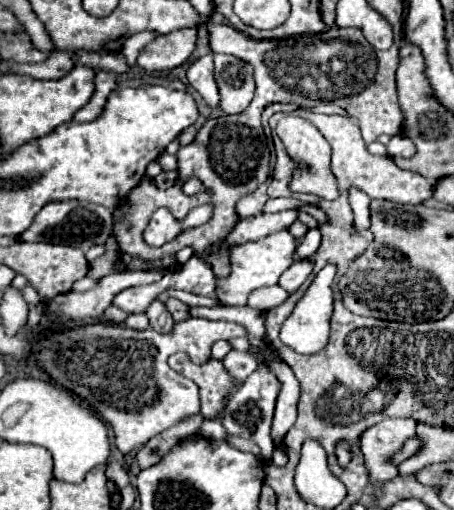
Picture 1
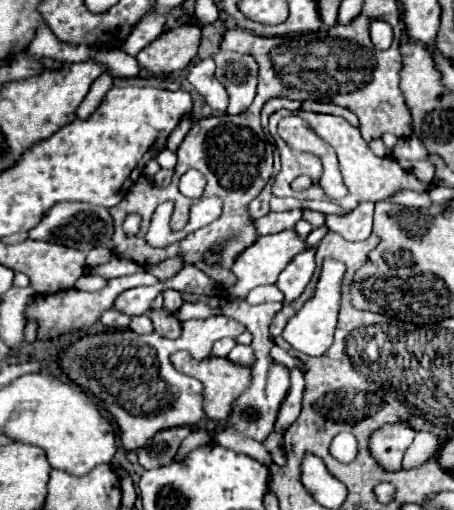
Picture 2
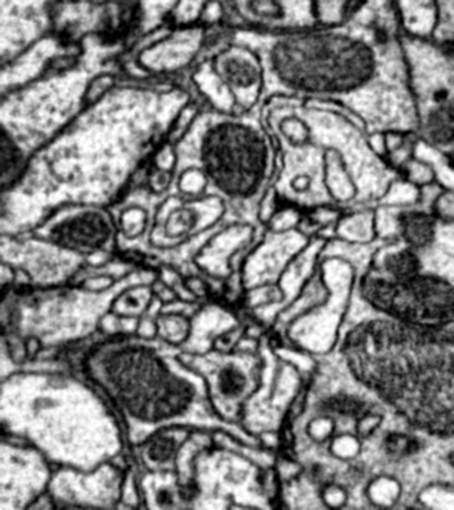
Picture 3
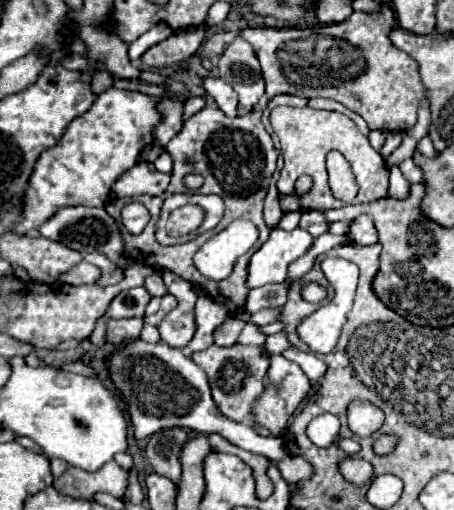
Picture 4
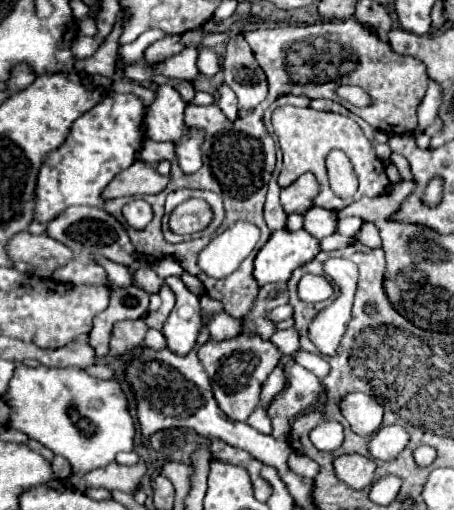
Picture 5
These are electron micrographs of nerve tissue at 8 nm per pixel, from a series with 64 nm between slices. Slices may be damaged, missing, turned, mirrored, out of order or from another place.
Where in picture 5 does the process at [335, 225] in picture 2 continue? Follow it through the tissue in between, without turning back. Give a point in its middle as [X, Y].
[369, 236]

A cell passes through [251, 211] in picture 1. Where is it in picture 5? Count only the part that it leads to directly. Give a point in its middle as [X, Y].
[274, 215]

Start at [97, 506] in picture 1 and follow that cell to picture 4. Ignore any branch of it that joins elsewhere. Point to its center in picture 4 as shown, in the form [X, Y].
[113, 478]

